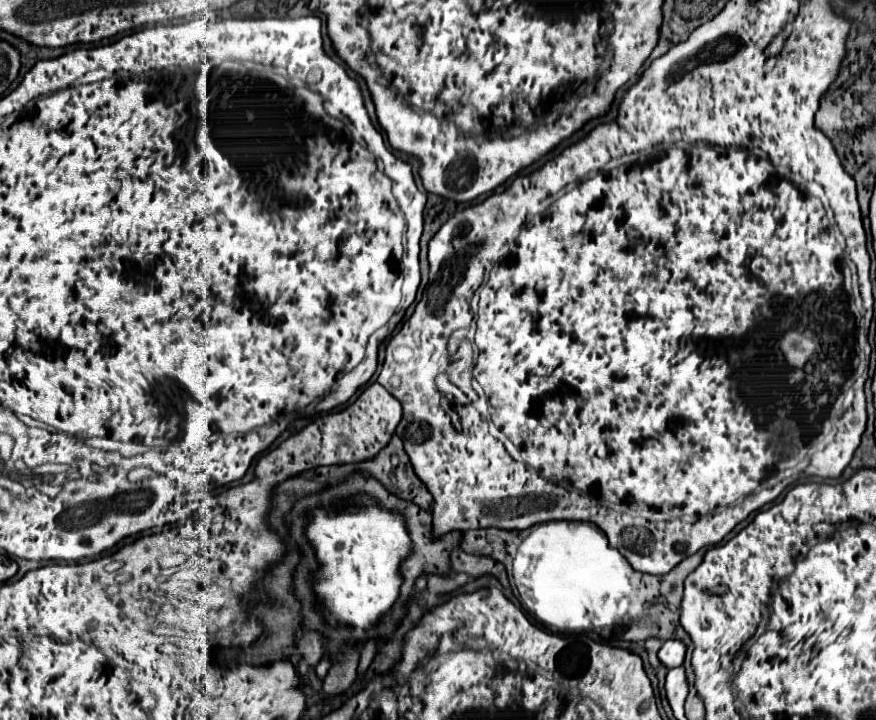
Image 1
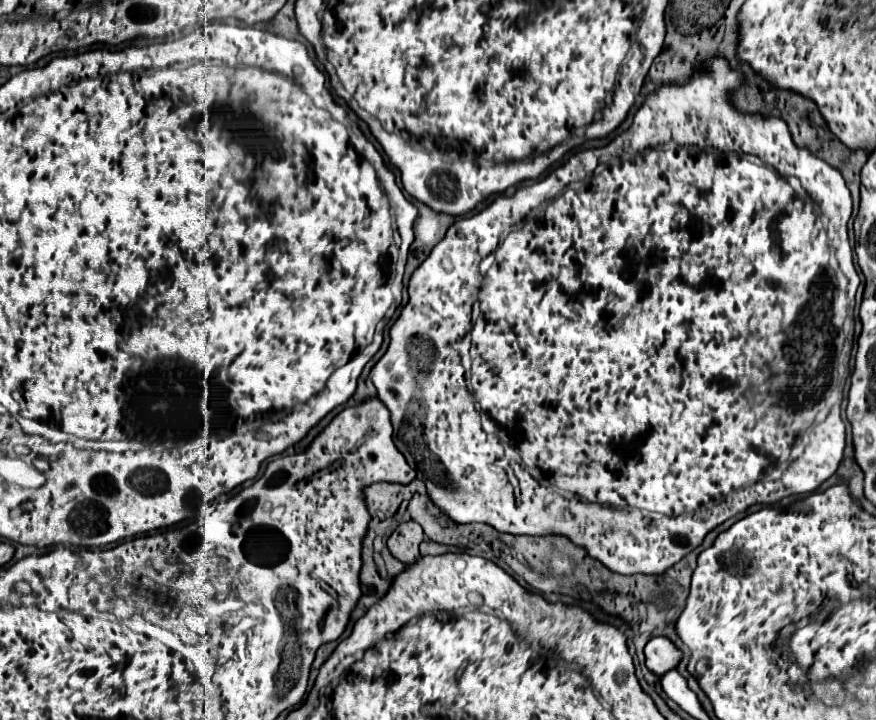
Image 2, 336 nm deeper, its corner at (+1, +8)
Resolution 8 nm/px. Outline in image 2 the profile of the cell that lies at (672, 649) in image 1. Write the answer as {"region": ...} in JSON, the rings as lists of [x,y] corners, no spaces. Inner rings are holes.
{"region":[[[652,637],[646,645],[646,665],[652,673],[664,675],[680,661],[680,651],[668,637]]]}

